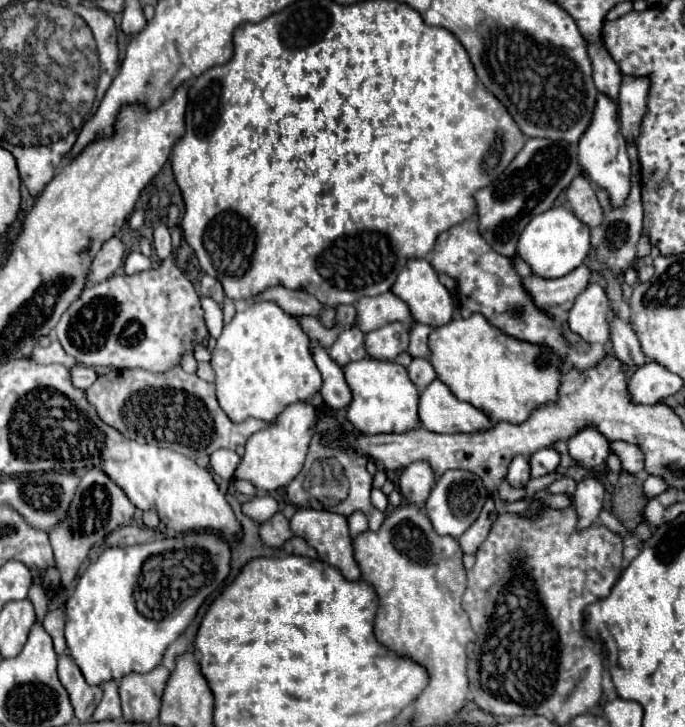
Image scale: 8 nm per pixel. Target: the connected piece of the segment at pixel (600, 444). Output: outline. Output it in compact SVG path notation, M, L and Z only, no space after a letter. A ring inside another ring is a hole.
M587 427L573 435L569 441L569 455L587 471L605 475L607 473L607 457L609 457L609 441L595 431L593 427Z

